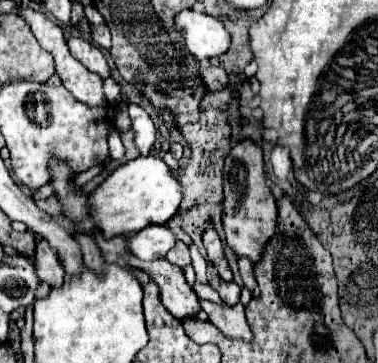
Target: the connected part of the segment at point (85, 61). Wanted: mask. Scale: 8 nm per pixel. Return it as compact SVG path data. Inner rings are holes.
M71 38L67 42L67 46L69 46L73 58L77 58L87 70L99 74L101 78L109 78L111 76L109 66L107 66L107 60L105 60L105 56L101 54L101 50L97 46L89 44L83 38Z

